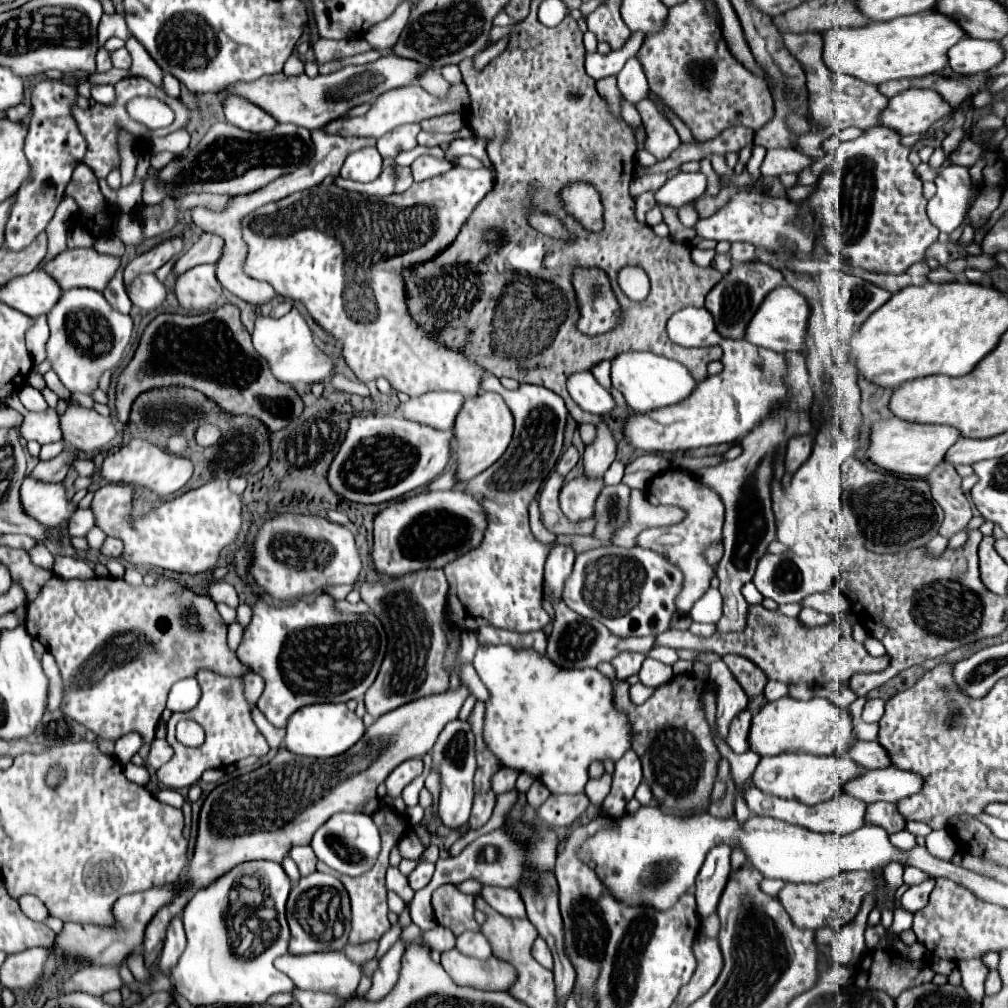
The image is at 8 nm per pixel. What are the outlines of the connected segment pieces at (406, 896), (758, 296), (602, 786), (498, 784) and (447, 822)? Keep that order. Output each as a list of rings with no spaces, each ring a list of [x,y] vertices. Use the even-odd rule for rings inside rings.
[[[390,866],[388,868],[388,874],[386,874],[386,888],[388,890],[394,890],[404,902],[410,902],[414,898],[414,892],[412,888],[408,886],[408,880],[404,874],[400,874],[400,870],[396,866]]]
[[[760,260],[734,264],[732,270],[724,274],[722,280],[706,296],[706,308],[712,312],[716,320],[716,330],[724,338],[744,338],[744,330],[750,318],[754,316],[766,294],[780,284],[784,284],[784,278],[776,268],[770,268],[770,264],[762,264]]]
[[[604,774],[598,780],[590,780],[586,784],[586,794],[588,794],[590,802],[596,806],[596,814],[598,816],[602,816],[602,810],[600,810],[602,808],[602,800],[604,800],[604,796],[608,796],[608,792],[610,792],[610,776],[608,774]]]
[[[500,768],[500,770],[492,776],[490,786],[492,786],[494,794],[500,794],[500,792],[506,792],[506,790],[512,790],[516,778],[518,778],[518,772],[516,772],[516,770],[512,770],[512,768]]]
[[[460,718],[446,724],[444,732],[438,736],[432,748],[432,766],[440,770],[442,776],[442,792],[440,792],[440,818],[446,828],[458,830],[470,818],[472,798],[474,798],[474,772],[476,772],[476,754],[474,754],[474,734],[470,732],[470,724]]]

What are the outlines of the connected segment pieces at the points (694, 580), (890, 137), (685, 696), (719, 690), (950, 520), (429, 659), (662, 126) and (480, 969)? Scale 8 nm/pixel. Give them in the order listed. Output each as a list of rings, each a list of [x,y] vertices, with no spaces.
[[[666,470],[656,474],[656,478],[648,486],[646,494],[648,502],[654,506],[680,506],[686,512],[686,518],[680,524],[674,526],[662,526],[662,528],[648,528],[640,532],[638,536],[638,546],[658,552],[660,556],[666,556],[670,564],[680,568],[684,572],[684,584],[682,592],[678,594],[676,608],[682,612],[688,612],[692,604],[710,588],[710,580],[714,576],[714,570],[702,564],[700,550],[704,544],[714,544],[722,538],[722,524],[724,524],[724,508],[722,500],[718,500],[716,492],[710,492],[710,488],[702,488],[698,480],[694,480],[692,474],[682,472],[682,470]]]
[[[886,126],[868,128],[860,138],[852,142],[840,142],[834,162],[818,182],[818,190],[810,196],[810,200],[802,202],[802,206],[812,212],[818,226],[818,248],[830,254],[840,254],[842,260],[864,270],[888,274],[900,274],[924,258],[926,248],[938,238],[938,228],[934,228],[926,216],[922,180],[908,162],[908,152],[908,148],[900,146],[900,134]]]
[[[692,674],[676,676],[668,684],[656,688],[656,692],[640,706],[634,706],[629,698],[630,685],[615,679],[616,704],[630,716],[632,724],[632,750],[642,762],[644,782],[650,786],[654,800],[662,800],[666,812],[702,812],[702,804],[710,800],[710,792],[716,780],[720,752],[716,750],[710,726],[704,718],[702,692],[704,682]]]
[[[716,660],[714,664],[710,664],[710,684],[714,686],[716,698],[718,698],[718,714],[716,714],[718,734],[720,738],[726,738],[730,720],[740,710],[748,708],[748,696],[722,660]]]
[[[948,462],[938,464],[938,468],[934,468],[930,476],[926,476],[926,482],[930,484],[932,498],[944,510],[944,520],[938,534],[950,538],[956,532],[964,530],[974,514],[968,496],[962,492],[962,478],[954,470],[954,466]]]
[[[436,568],[410,572],[394,578],[392,582],[386,582],[382,588],[366,588],[366,584],[362,584],[360,594],[362,600],[374,612],[374,616],[382,620],[388,638],[380,674],[364,696],[366,712],[374,718],[380,718],[382,714],[406,702],[446,692],[448,674],[442,668],[442,658],[446,652],[446,634],[442,632],[442,620],[446,614],[448,582],[444,572]]]
[[[642,100],[636,104],[636,110],[642,116],[646,138],[644,138],[644,150],[656,156],[656,160],[666,160],[678,146],[680,138],[674,130],[674,126],[660,116],[654,102]]]
[[[452,948],[442,952],[442,966],[460,986],[474,986],[480,990],[506,990],[510,984],[514,984],[514,968],[510,968],[510,964],[502,964],[502,960],[494,960],[494,956],[482,962]]]

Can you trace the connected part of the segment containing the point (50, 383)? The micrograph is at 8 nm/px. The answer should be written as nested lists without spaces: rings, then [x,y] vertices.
[[[54,370],[46,372],[46,374],[44,374],[44,380],[46,380],[46,386],[48,386],[48,388],[58,396],[58,398],[68,398],[68,392],[66,392],[64,384],[60,382],[60,378],[56,376]]]

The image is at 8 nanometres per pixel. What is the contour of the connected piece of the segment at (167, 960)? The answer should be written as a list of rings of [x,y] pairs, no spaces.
[[[174,918],[166,930],[166,940],[164,940],[164,950],[160,954],[160,970],[164,976],[170,976],[170,968],[178,964],[182,952],[186,948],[186,936],[184,936],[184,926],[180,918]]]

